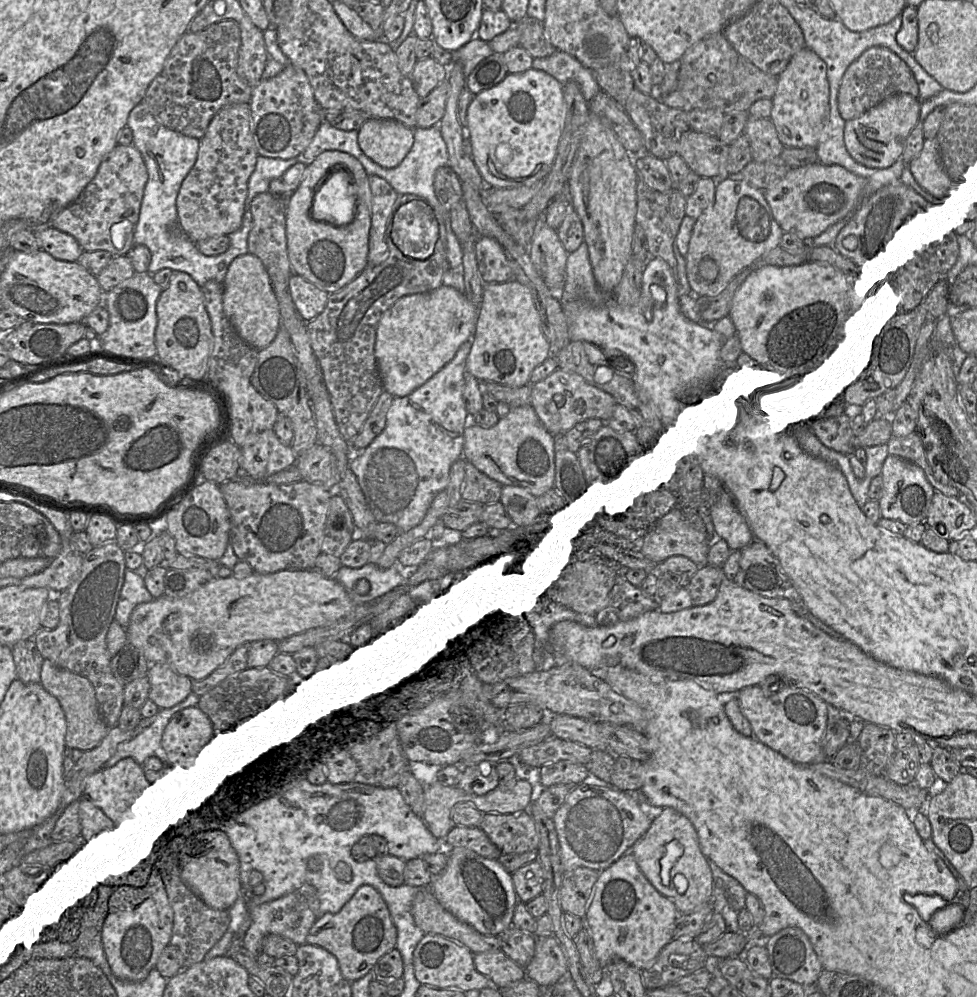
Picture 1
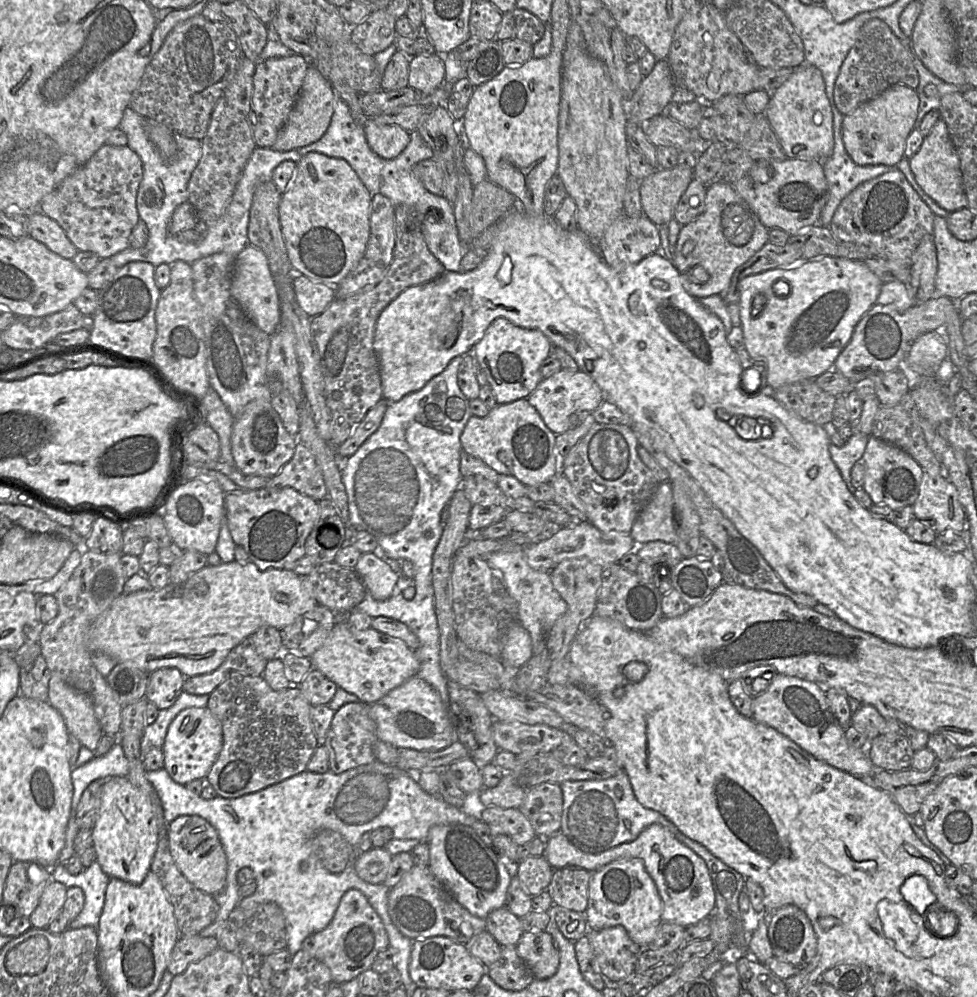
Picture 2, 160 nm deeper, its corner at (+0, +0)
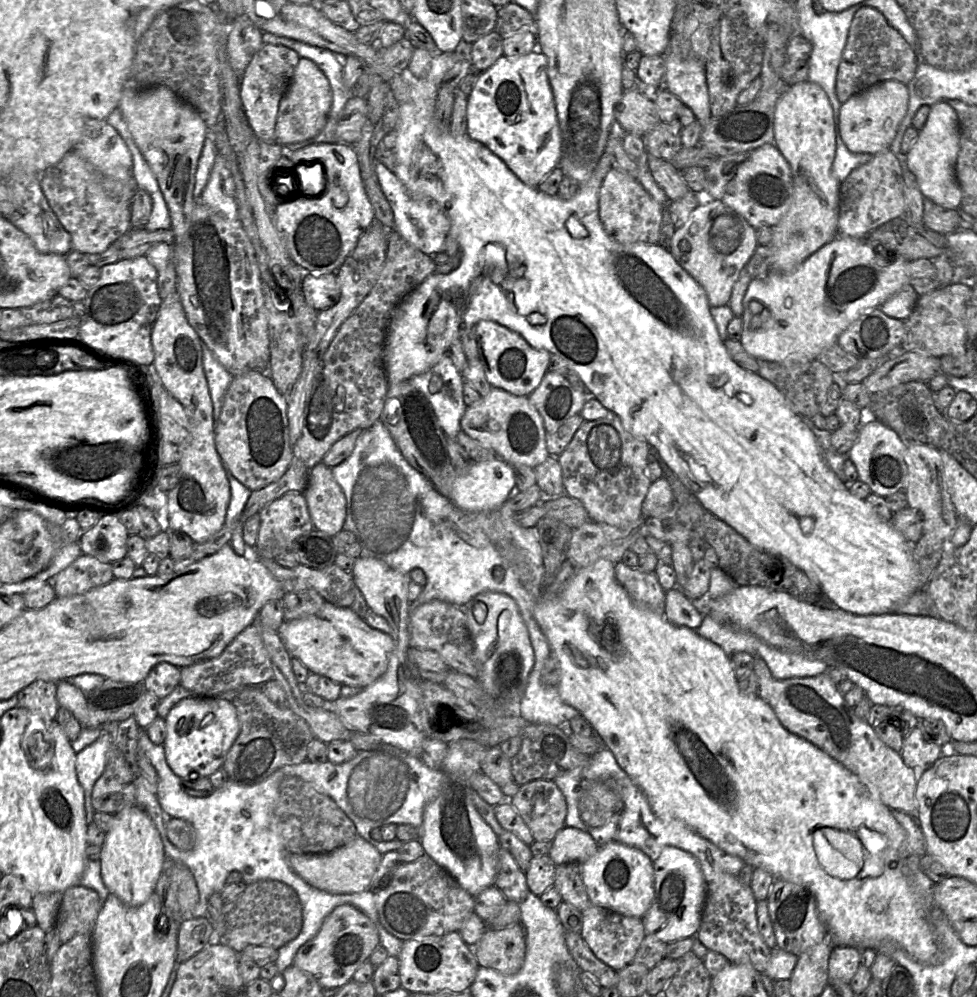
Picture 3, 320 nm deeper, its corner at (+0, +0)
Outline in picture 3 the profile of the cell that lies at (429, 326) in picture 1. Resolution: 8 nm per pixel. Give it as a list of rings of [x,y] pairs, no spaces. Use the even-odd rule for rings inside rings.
[[[439,52],[433,53],[433,58],[431,61],[430,70],[425,77],[418,78],[415,77],[408,68],[402,70],[399,75],[396,75],[390,81],[392,91],[399,104],[399,116],[398,122],[394,130],[396,131],[396,141],[392,152],[396,157],[396,166],[394,167],[394,173],[399,178],[399,180],[414,194],[423,197],[431,198],[438,202],[443,208],[450,220],[451,227],[448,235],[455,237],[461,244],[463,249],[463,256],[460,265],[452,272],[448,274],[433,273],[428,278],[426,278],[417,288],[415,288],[406,298],[404,298],[400,304],[394,310],[392,317],[389,321],[386,338],[383,347],[383,366],[386,373],[388,385],[392,386],[394,384],[407,381],[414,376],[420,375],[428,371],[435,363],[437,363],[443,356],[447,354],[448,349],[451,344],[456,340],[460,340],[460,334],[462,330],[472,330],[476,323],[481,320],[492,320],[495,321],[517,333],[519,333],[526,342],[536,349],[545,349],[550,354],[555,354],[563,360],[566,367],[569,370],[575,371],[585,386],[587,387],[589,393],[593,395],[606,409],[610,412],[615,413],[625,430],[636,436],[637,438],[645,441],[649,446],[654,447],[658,453],[661,455],[662,459],[668,465],[670,471],[674,473],[681,482],[689,489],[689,491],[695,496],[695,498],[701,503],[701,505],[712,513],[714,516],[719,518],[721,521],[726,522],[729,526],[734,528],[739,534],[741,534],[746,540],[748,540],[752,545],[757,548],[773,553],[779,554],[786,557],[791,563],[803,570],[807,576],[816,584],[819,585],[822,595],[826,596],[830,602],[837,608],[857,616],[868,616],[868,615],[881,615],[886,613],[895,613],[896,607],[904,602],[908,597],[919,589],[919,574],[917,573],[917,567],[913,558],[913,545],[914,542],[908,542],[905,537],[898,532],[891,524],[891,521],[885,521],[878,516],[878,514],[865,502],[865,500],[859,499],[851,494],[849,488],[842,482],[837,475],[827,466],[825,463],[819,445],[817,443],[814,433],[805,424],[801,415],[795,412],[790,405],[789,401],[784,397],[784,395],[769,381],[763,379],[758,373],[753,373],[741,368],[730,356],[724,341],[720,338],[717,326],[712,317],[710,311],[710,304],[708,301],[708,296],[704,288],[687,273],[674,259],[672,254],[668,249],[660,246],[659,244],[644,244],[644,243],[634,243],[634,244],[621,244],[612,240],[605,232],[600,218],[599,218],[599,191],[601,186],[591,187],[582,184],[575,195],[568,200],[563,200],[558,197],[558,195],[550,196],[539,191],[537,187],[530,187],[521,182],[504,164],[504,162],[493,154],[486,146],[483,144],[472,140],[468,135],[464,136],[452,136],[448,129],[439,128],[438,123],[434,118],[434,108],[438,96],[439,89],[441,87],[441,82],[446,74],[446,72],[453,67],[455,64],[455,54],[452,52]]]

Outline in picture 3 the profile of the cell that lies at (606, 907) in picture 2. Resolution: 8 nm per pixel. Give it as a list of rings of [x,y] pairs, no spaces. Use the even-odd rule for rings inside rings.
[[[608,842],[580,866],[590,904],[637,918],[642,918],[650,908],[655,893],[653,861],[643,851]]]

